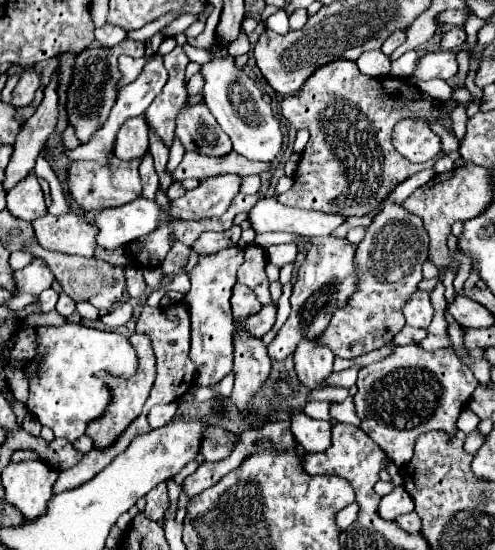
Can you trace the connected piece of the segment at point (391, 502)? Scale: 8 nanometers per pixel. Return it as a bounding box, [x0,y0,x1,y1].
[378,486,414,520]

